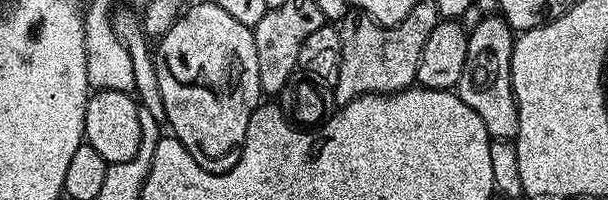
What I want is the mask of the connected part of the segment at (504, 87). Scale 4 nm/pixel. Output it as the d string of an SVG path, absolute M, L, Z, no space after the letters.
M503 16L484 17L476 26L471 26L466 47L466 67L462 67L462 79L455 92L486 123L489 138L515 138L518 131L518 107L512 90L512 47L514 30Z

